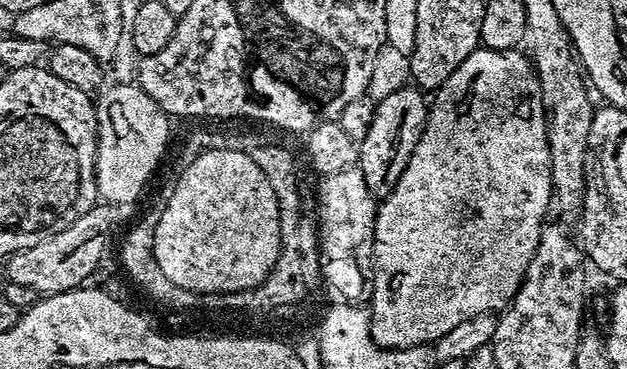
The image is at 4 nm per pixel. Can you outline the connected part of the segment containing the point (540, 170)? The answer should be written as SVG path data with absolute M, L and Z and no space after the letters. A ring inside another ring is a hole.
M480 47L480 48L478 48L478 49L475 49L475 50L473 50L473 51L472 51L472 52L471 52L471 54L470 54L470 55L469 55L469 56L467 56L467 58L466 58L466 59L465 59L465 63L461 63L461 67L457 67L457 71L453 71L453 75L449 75L449 79L445 79L445 83L444 83L444 84L443 84L443 85L442 85L442 87L441 87L441 88L439 88L439 90L438 90L438 91L437 91L437 92L436 92L436 93L435 93L435 94L434 94L434 97L433 97L433 100L432 100L432 101L431 101L431 102L430 102L430 105L429 105L429 112L428 112L428 114L427 114L427 125L426 125L426 126L425 126L425 128L423 128L423 134L422 134L422 135L421 135L421 139L420 139L420 140L419 140L419 142L418 142L418 143L417 143L417 147L416 147L416 148L415 148L415 150L414 150L414 151L413 151L413 155L412 155L412 156L411 156L411 158L410 158L410 159L409 159L409 163L408 163L408 164L407 164L407 166L406 166L406 167L405 167L405 171L401 171L401 179L397 179L397 187L396 187L396 188L395 188L395 192L394 192L394 193L391 193L391 194L390 194L390 195L388 195L388 197L385 197L385 198L382 198L382 200L380 200L380 201L379 201L379 202L378 202L378 209L377 209L377 211L376 211L376 217L375 217L375 240L374 240L374 258L373 258L373 276L374 276L374 275L375 275L375 278L373 278L373 279L372 279L372 277L371 277L371 278L370 278L370 281L369 281L369 297L370 297L370 295L371 295L371 303L369 303L369 310L370 310L370 312L371 312L371 329L372 329L372 338L373 338L373 340L374 340L374 341L375 341L375 343L376 343L376 344L378 344L378 345L379 345L379 346L380 346L380 347L381 347L381 348L383 348L383 349L407 349L407 348L411 348L411 347L413 347L413 346L414 346L414 345L423 345L423 346L426 346L426 347L427 347L427 346L430 346L430 345L431 345L431 344L432 344L432 343L434 343L434 342L436 342L436 341L439 341L439 340L440 340L440 339L441 339L441 335L445 335L445 331L453 331L453 327L457 327L457 323L465 323L465 319L473 319L473 315L477 315L477 314L478 314L478 313L489 313L489 312L492 312L492 311L502 311L502 310L504 310L504 309L506 309L506 308L507 308L507 306L508 306L508 305L510 305L510 304L511 304L511 300L512 300L512 299L514 299L514 298L515 298L515 293L516 293L516 291L517 291L517 290L518 290L518 289L519 289L519 288L520 288L520 287L521 287L521 283L522 283L522 282L523 282L523 276L524 276L524 275L525 275L525 271L526 271L526 270L527 270L527 268L528 268L528 267L529 267L529 256L527 256L527 255L530 255L530 254L531 254L531 253L532 253L532 252L533 252L533 251L534 251L534 249L535 249L535 248L536 248L536 247L537 247L537 243L538 243L538 242L539 242L539 232L541 232L541 230L542 230L542 229L543 229L543 227L544 227L544 224L545 224L545 218L543 218L543 216L545 216L545 215L546 215L546 213L547 213L547 209L548 209L548 213L549 213L549 208L550 208L550 207L551 207L551 206L552 206L552 203L553 203L553 198L552 198L552 196L551 196L551 168L550 168L550 167L549 167L549 143L548 143L548 142L547 142L547 123L548 123L548 120L549 120L549 118L548 118L548 116L547 116L547 114L546 114L546 112L545 112L545 106L544 106L544 103L543 103L543 96L542 96L542 95L541 95L541 87L540 87L540 86L539 86L539 80L538 80L538 79L537 79L537 75L536 75L536 74L535 74L535 71L534 71L534 69L532 69L532 68L531 68L531 62L530 62L530 60L528 60L528 58L527 58L527 57L526 57L526 56L524 56L524 54L523 54L523 53L522 53L522 52L519 52L519 51L516 51L516 50L514 50L514 49L509 49L509 50L489 50L489 49L487 49L487 48L484 48L484 47ZM410 189L411 189L411 193L412 193L412 195L413 195L413 196L415 196L415 197L419 197L419 217L414 217L414 215L413 215L413 214L411 214L411 213L407 213L407 214L405 214L405 215L404 215L404 217L399 217L399 196L400 196L400 195L401 195L401 194L402 194L402 193L407 193L407 192L409 192L409 191L410 191ZM507 249L524 249L524 254L527 254L527 255L521 255L521 257L507 257Z

